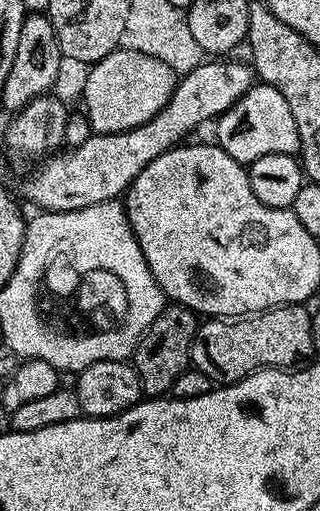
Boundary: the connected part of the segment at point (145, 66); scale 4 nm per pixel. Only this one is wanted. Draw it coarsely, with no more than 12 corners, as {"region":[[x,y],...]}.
{"region":[[115,48],[91,65],[82,115],[101,136],[129,132],[170,102],[159,58]]}

